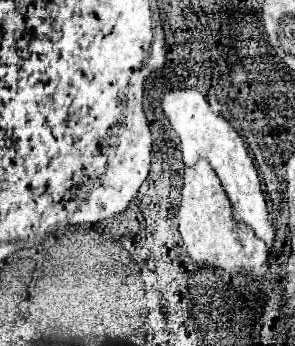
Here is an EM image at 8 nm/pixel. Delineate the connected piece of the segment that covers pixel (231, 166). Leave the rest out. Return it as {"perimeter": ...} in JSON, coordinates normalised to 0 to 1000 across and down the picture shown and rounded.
{"perimeter":[[[569,251],[549,280],[549,321],[563,344],[576,350],[583,373],[610,396],[610,431],[617,431],[617,460],[631,477],[658,477],[671,460],[698,460],[732,506],[753,523],[753,540],[786,581],[793,598],[793,627],[841,656],[861,662],[861,673],[902,702],[922,708],[929,697],[929,650],[908,633],[902,610],[902,581],[881,546],[881,517],[868,500],[868,483],[854,460],[834,442],[820,396],[800,384],[800,373],[739,327],[719,321],[705,303],[698,280],[658,257],[590,257]]]}

